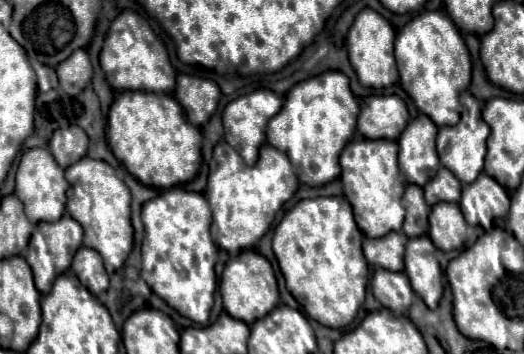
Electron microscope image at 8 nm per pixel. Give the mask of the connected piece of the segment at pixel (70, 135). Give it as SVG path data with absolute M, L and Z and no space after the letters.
M75 124L69 125L67 129L53 131L53 135L49 139L49 149L51 149L55 161L63 169L69 167L69 165L73 165L81 157L85 157L87 147L89 147L87 133Z

